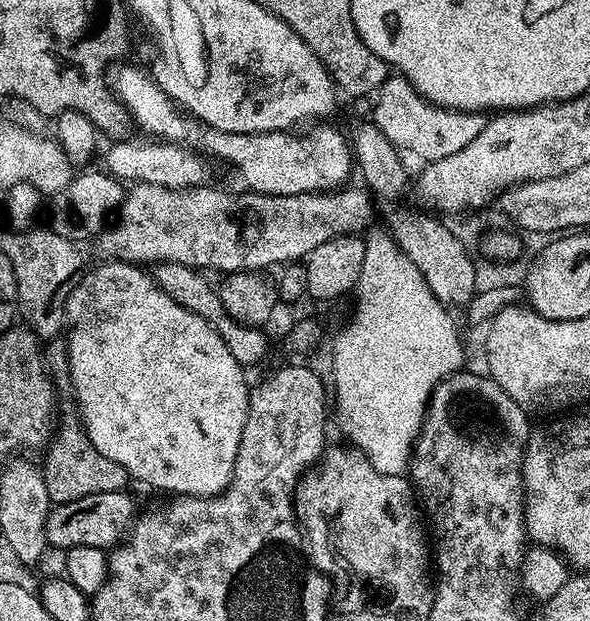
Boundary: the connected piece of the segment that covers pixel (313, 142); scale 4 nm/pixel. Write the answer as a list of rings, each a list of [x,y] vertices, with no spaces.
[[[119,67],[111,72],[111,90],[127,109],[131,122],[135,126],[137,123],[148,134],[145,136],[156,141],[176,143],[179,147],[205,156],[217,155],[233,163],[244,178],[243,186],[249,191],[257,191],[259,195],[328,193],[344,185],[342,183],[348,179],[348,170],[353,170],[354,156],[349,140],[345,136],[343,139],[336,131],[312,131],[304,136],[292,131],[271,131],[257,135],[219,131],[207,127],[201,119],[181,113],[172,98],[145,72],[144,76],[136,67]]]

